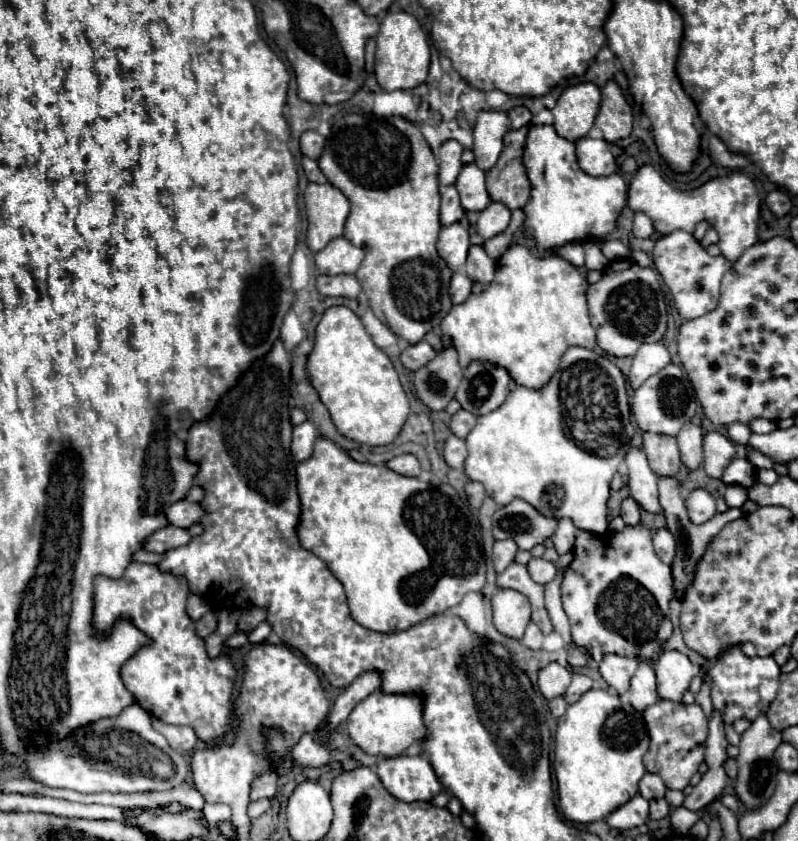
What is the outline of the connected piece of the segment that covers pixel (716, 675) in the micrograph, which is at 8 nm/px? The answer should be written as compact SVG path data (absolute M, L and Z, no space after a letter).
M733 646L725 656L721 656L707 672L713 678L713 688L711 688L711 698L713 706L717 710L723 710L723 720L727 724L733 724L739 718L755 720L759 714L767 712L769 704L775 700L777 690L779 690L779 676L781 670L777 662L767 656L767 658L747 658L739 650L739 646Z

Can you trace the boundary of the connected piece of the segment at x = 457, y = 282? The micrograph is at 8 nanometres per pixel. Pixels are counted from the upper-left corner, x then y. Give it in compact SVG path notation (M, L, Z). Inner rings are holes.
M455 272L451 278L451 286L449 286L449 294L451 294L453 304L465 302L471 294L471 288L473 288L473 282L463 272Z

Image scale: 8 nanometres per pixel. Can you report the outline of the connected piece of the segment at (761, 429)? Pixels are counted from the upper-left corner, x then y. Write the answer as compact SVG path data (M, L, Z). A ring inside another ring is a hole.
M765 418L749 420L749 422L747 422L747 426L749 426L749 430L751 430L751 432L757 432L757 434L767 434L767 432L773 432L773 430L777 428L777 424L775 424L775 422L765 420Z

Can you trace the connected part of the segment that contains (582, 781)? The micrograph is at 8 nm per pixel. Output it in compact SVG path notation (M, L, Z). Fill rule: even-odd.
M589 690L561 716L555 734L555 762L559 808L571 822L589 824L605 820L639 790L637 784L647 772L643 756L649 748L649 734L641 712L619 700L609 690Z

